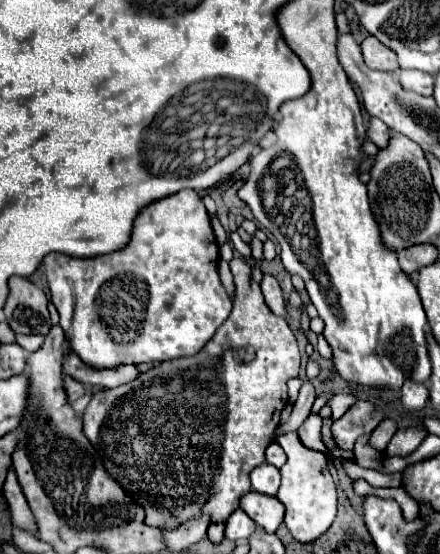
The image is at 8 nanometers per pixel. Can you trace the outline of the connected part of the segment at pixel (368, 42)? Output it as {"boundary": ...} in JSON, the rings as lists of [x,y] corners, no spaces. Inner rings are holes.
{"boundary":[[[367,36],[361,42],[361,50],[363,50],[363,58],[365,64],[373,70],[397,70],[397,56],[393,54],[393,50],[389,50],[387,46],[383,46],[377,38]]]}

